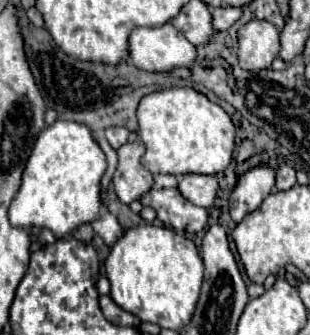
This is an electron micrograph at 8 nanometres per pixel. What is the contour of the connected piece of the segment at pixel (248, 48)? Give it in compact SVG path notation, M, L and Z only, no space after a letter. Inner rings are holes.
M251 20L239 32L239 66L249 72L271 68L279 56L279 30L265 20Z

